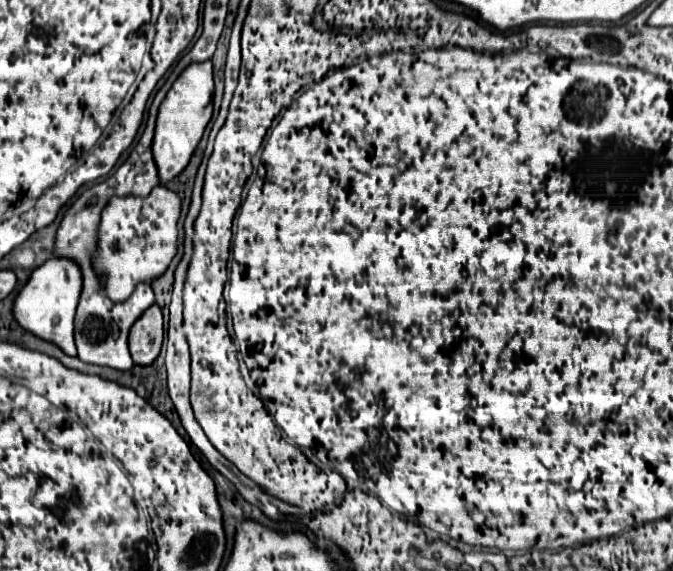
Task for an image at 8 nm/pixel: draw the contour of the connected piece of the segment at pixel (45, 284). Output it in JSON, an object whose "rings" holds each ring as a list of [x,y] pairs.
{"rings":[[[49,259],[41,267],[37,267],[27,285],[19,291],[15,303],[13,303],[13,317],[25,329],[27,333],[33,333],[35,337],[55,343],[65,355],[75,357],[75,341],[73,341],[73,317],[79,301],[79,289],[83,285],[83,279],[79,275],[79,267],[75,267],[69,259]]]}

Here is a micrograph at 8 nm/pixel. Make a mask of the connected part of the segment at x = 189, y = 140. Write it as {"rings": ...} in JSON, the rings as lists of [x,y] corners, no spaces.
{"rings":[[[211,61],[189,65],[169,89],[157,115],[153,157],[159,169],[161,183],[171,181],[187,167],[197,143],[203,137],[207,123],[211,121],[211,115],[213,115],[213,65]]]}

